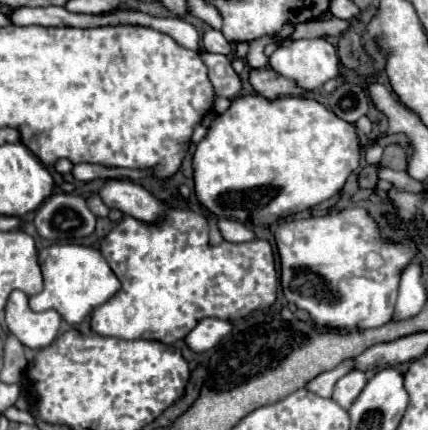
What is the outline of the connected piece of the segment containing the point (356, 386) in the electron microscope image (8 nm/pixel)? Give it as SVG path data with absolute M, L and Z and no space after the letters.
M349 371L335 383L333 401L337 401L343 409L349 409L349 405L353 405L353 401L359 397L365 383L367 383L367 377L363 371Z

